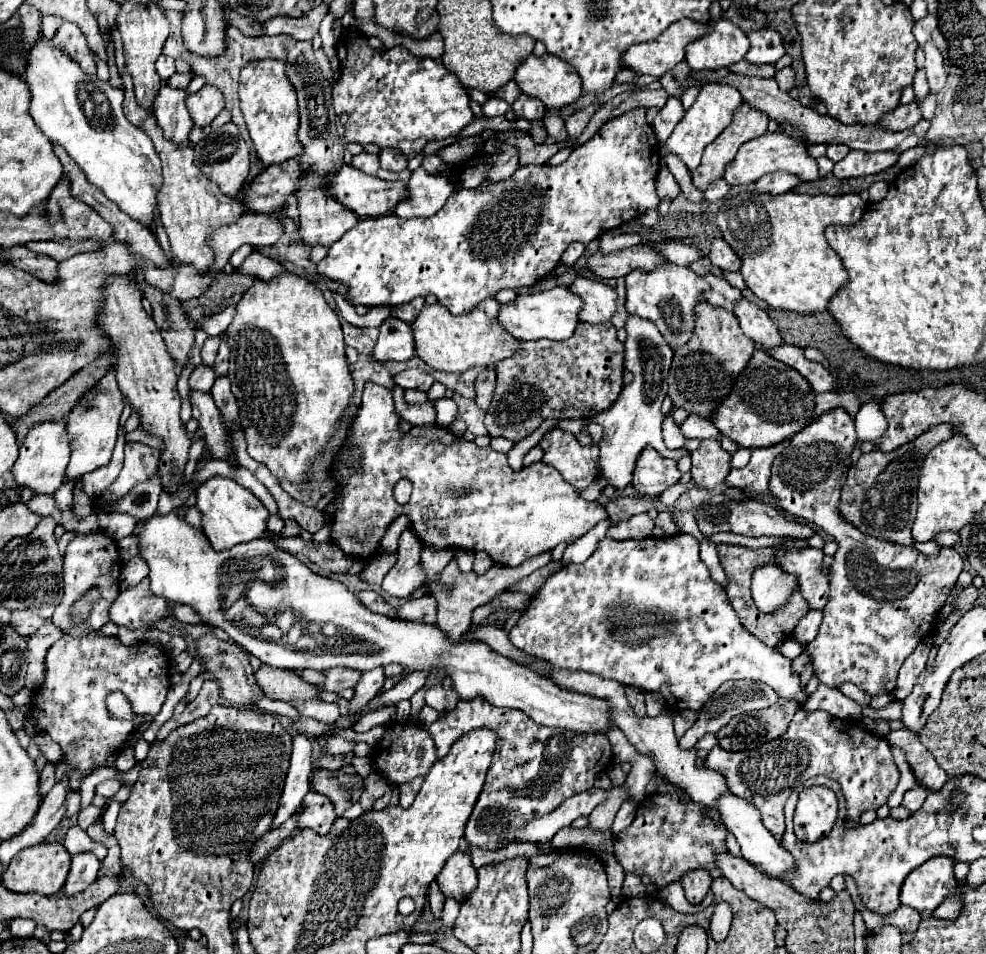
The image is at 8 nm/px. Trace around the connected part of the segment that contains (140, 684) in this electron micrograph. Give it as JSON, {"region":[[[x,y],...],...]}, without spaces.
{"region":[[[87,633],[81,637],[65,635],[51,647],[51,651],[47,653],[45,665],[47,665],[45,683],[39,687],[33,703],[29,705],[29,715],[37,721],[43,733],[51,735],[51,739],[63,747],[63,753],[65,753],[63,763],[71,765],[73,769],[79,769],[83,777],[87,777],[93,769],[107,765],[107,759],[111,755],[123,751],[125,747],[123,743],[133,733],[133,721],[121,721],[109,715],[105,697],[113,691],[121,691],[131,703],[131,709],[135,715],[157,715],[171,687],[169,663],[161,647],[149,645],[149,643],[125,647],[115,637],[103,637],[101,633]]]}

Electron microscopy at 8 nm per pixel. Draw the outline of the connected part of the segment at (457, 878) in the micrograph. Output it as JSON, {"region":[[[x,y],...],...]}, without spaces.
{"region":[[[457,851],[445,863],[443,871],[437,877],[437,883],[445,897],[455,897],[459,903],[477,887],[477,871],[471,865],[471,859],[465,851]]]}

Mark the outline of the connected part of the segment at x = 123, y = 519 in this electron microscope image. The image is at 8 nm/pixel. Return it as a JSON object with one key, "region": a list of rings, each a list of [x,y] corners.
{"region":[[[103,513],[99,517],[99,529],[113,539],[123,539],[135,531],[137,519],[129,513]]]}

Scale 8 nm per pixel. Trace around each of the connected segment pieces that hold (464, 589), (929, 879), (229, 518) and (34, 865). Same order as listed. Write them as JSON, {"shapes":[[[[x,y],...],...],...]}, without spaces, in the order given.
{"shapes":[[[[545,551],[543,555],[537,555],[537,557],[533,557],[531,561],[527,561],[525,565],[515,567],[515,569],[513,569],[513,567],[509,569],[509,567],[493,565],[485,575],[461,573],[459,567],[457,567],[457,563],[451,561],[451,563],[439,573],[437,581],[429,585],[429,587],[431,587],[431,595],[433,595],[433,597],[437,599],[437,603],[439,603],[439,615],[437,615],[439,621],[437,621],[437,625],[443,627],[443,631],[447,631],[447,639],[459,641],[461,635],[465,635],[465,633],[469,631],[469,627],[471,627],[471,615],[473,615],[473,609],[475,609],[475,607],[479,607],[479,605],[491,601],[493,597],[501,595],[501,593],[507,591],[515,581],[519,581],[519,579],[531,575],[533,571],[541,569],[541,567],[547,565],[549,561],[551,561],[551,551]]],[[[935,857],[919,865],[911,875],[907,875],[901,887],[901,905],[917,911],[937,909],[959,885],[953,875],[953,865],[955,861],[949,857]]],[[[211,477],[207,479],[195,493],[195,507],[201,511],[203,533],[213,545],[215,551],[227,551],[233,545],[247,543],[251,539],[259,539],[265,535],[265,521],[269,511],[261,505],[261,501],[245,487],[227,477]]],[[[39,843],[35,847],[27,847],[19,851],[9,867],[3,873],[3,885],[13,893],[39,893],[39,895],[55,895],[67,879],[71,865],[71,855],[59,843]]]]}

